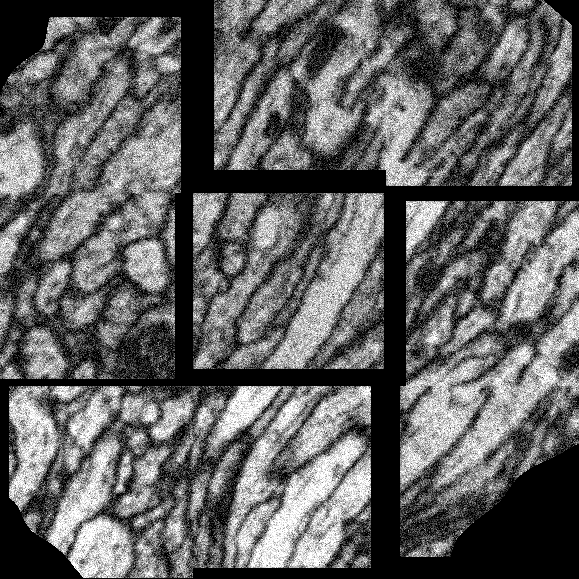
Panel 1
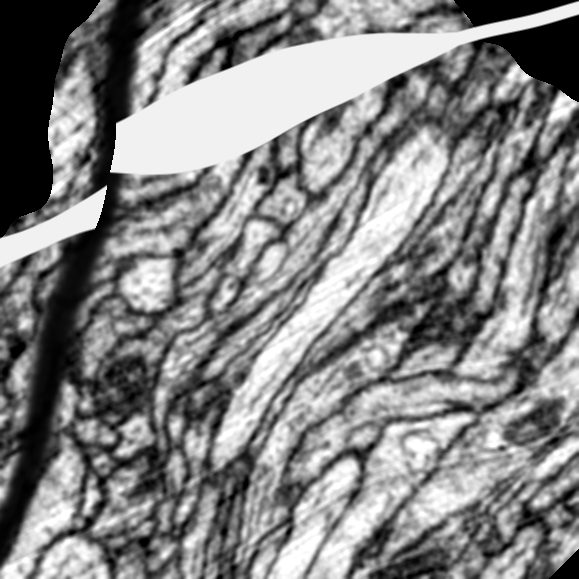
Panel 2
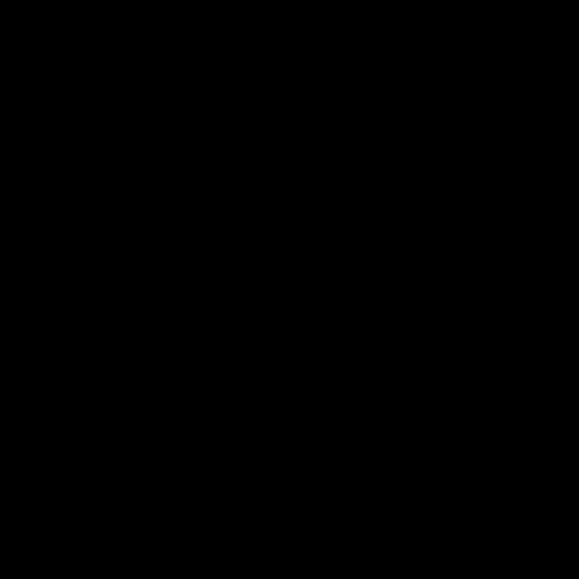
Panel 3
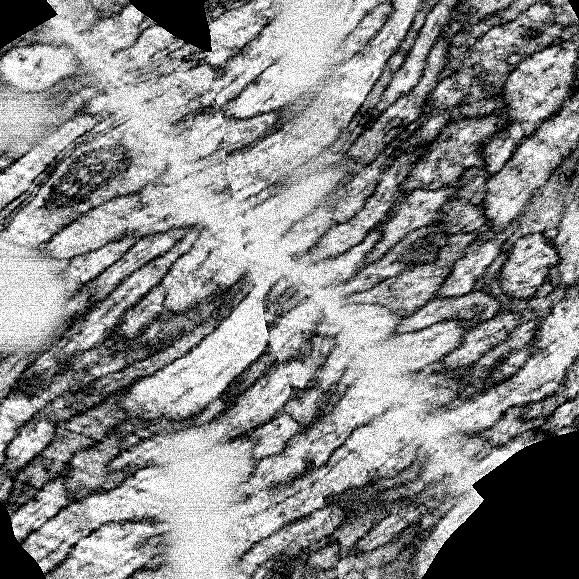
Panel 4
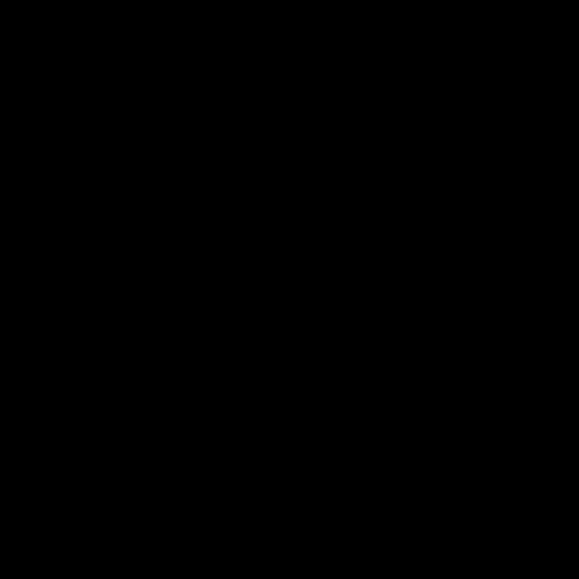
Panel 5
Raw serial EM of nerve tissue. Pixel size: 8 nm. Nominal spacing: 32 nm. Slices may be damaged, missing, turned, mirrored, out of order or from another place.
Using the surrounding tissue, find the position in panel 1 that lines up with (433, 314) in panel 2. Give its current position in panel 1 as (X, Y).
(473, 283)

